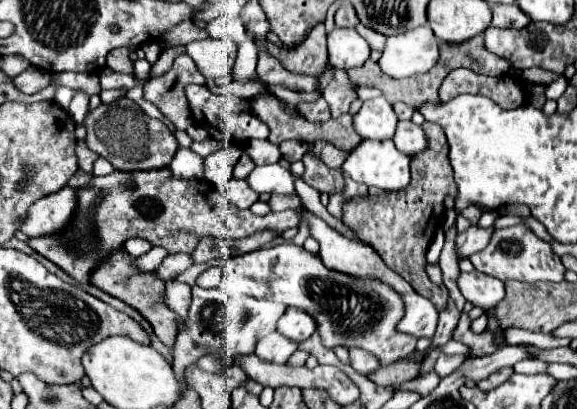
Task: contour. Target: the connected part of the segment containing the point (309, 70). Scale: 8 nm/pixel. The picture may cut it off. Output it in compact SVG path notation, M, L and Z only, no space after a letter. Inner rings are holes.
M317 24L311 34L307 36L307 40L297 48L291 50L291 46L283 44L275 32L267 32L267 40L271 44L267 44L267 50L289 70L289 72L297 72L297 74L311 74L311 76L321 76L325 72L327 66L327 44L325 44L325 24ZM273 44L281 46L283 50L291 50L291 52L283 52L279 48L275 48Z

